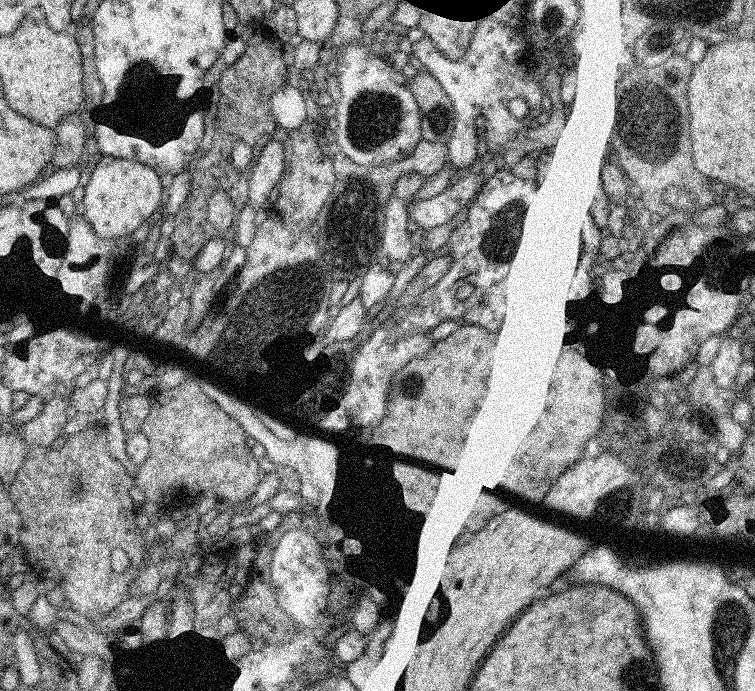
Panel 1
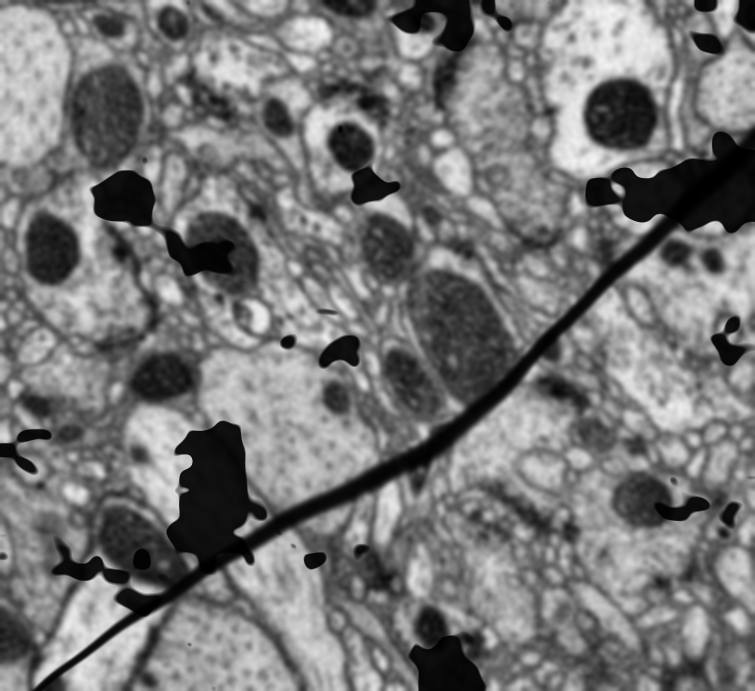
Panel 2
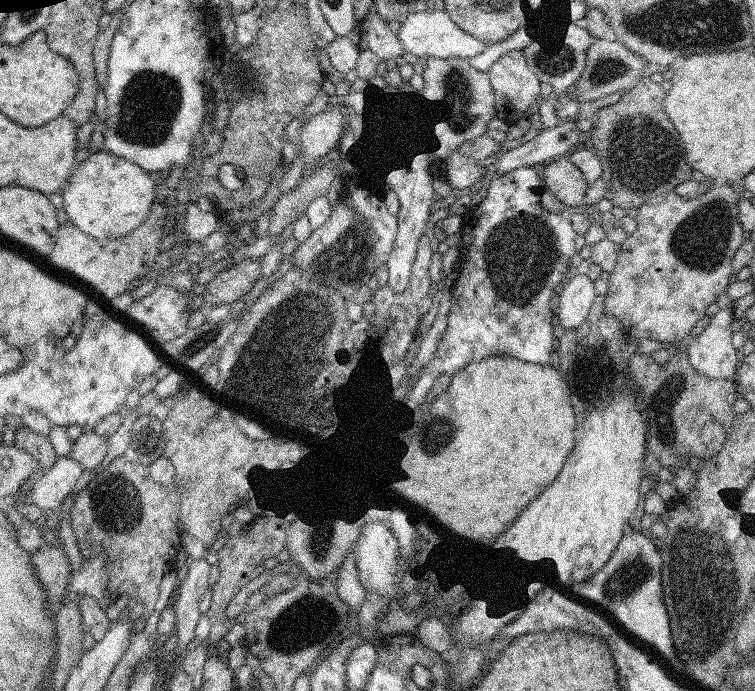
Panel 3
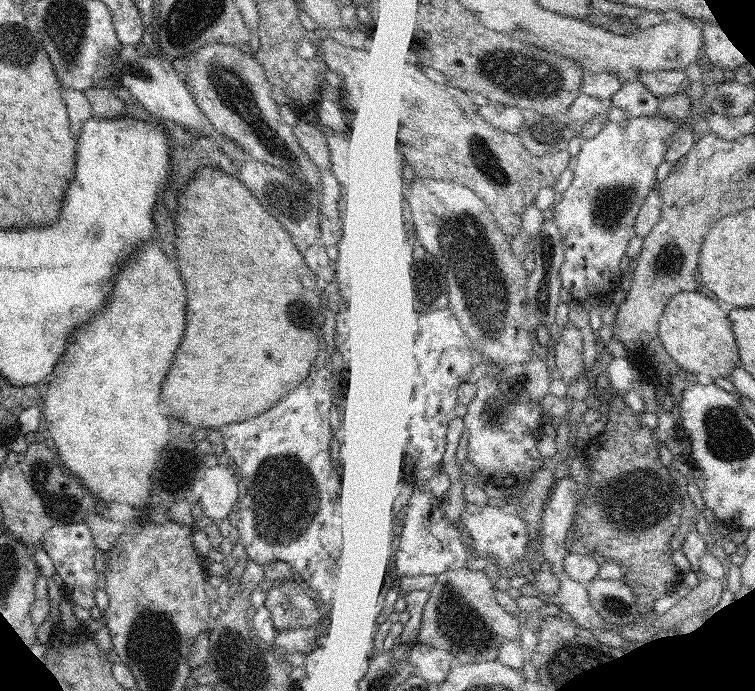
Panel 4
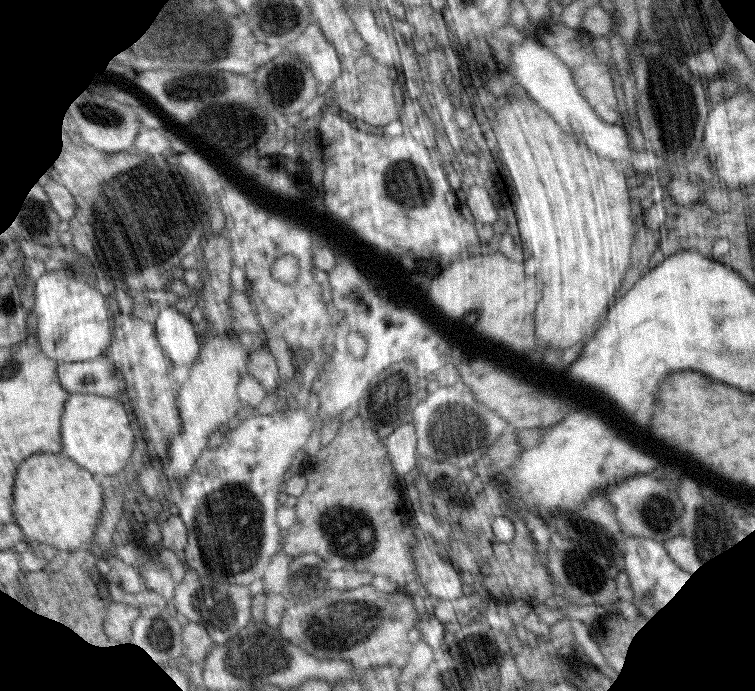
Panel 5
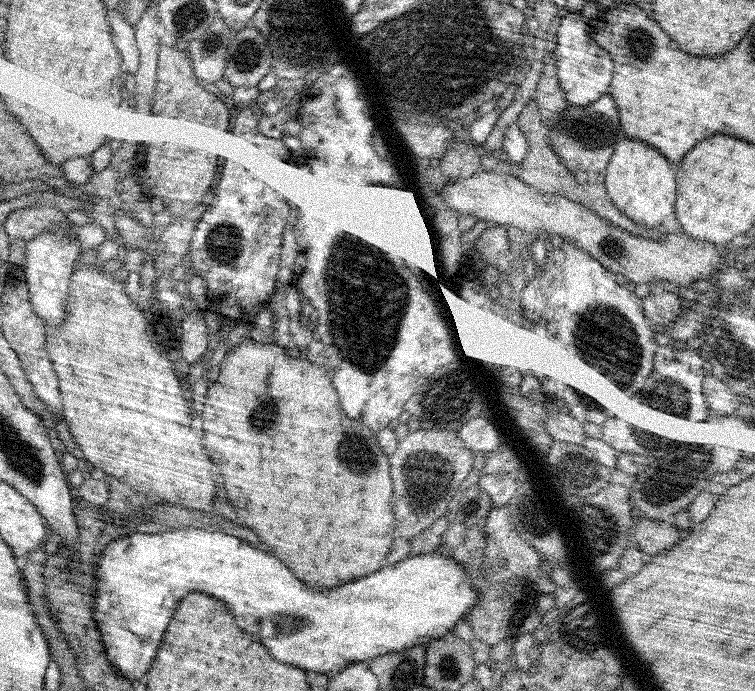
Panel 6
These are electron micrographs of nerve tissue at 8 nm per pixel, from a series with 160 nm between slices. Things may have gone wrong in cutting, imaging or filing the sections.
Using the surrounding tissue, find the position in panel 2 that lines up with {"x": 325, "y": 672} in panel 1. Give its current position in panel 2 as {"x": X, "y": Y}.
{"x": 397, "y": 671}

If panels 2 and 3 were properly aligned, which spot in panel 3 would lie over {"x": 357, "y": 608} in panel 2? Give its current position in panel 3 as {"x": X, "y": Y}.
{"x": 398, "y": 606}

